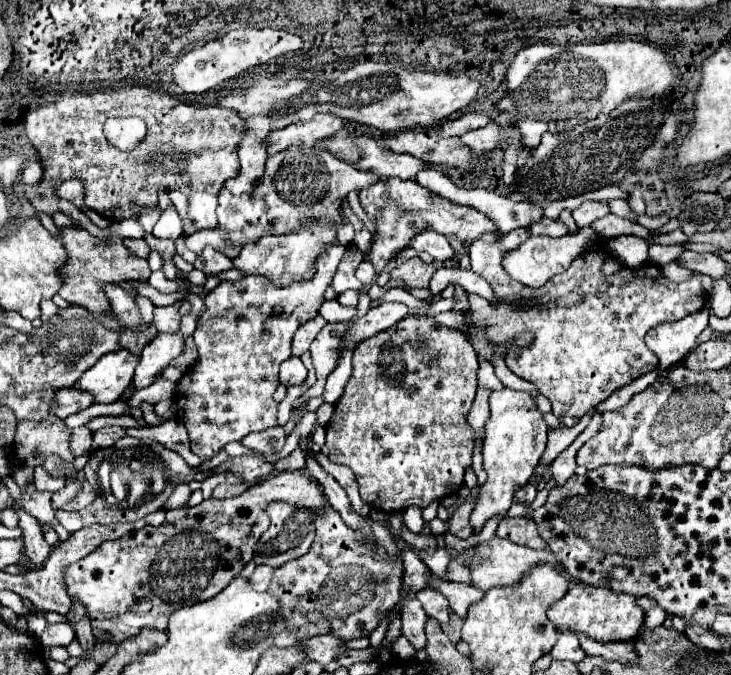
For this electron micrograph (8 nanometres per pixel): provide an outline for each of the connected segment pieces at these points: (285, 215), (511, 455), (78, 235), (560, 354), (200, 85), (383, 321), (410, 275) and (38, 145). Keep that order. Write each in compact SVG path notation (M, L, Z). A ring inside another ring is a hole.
M291 145L289 149L267 157L265 173L255 181L251 193L231 195L227 189L219 193L217 219L219 227L211 231L197 231L185 239L185 245L195 253L211 245L215 251L235 259L243 245L255 243L265 233L287 233L299 227L309 217L323 217L339 223L339 207L349 191L361 191L377 181L377 175L355 171L349 163L333 157L329 151Z
M507 387L501 391L493 391L489 395L489 409L491 417L487 421L483 441L483 469L487 471L487 481L481 485L477 507L471 513L471 525L475 527L475 531L479 531L483 523L493 515L507 513L513 503L515 489L531 479L545 451L549 431L543 413L537 409L535 399L529 393L513 391Z
M59 227L59 241L63 243L67 251L67 261L59 267L59 277L63 279L63 287L59 289L59 295L69 301L71 305L83 305L93 315L99 315L107 327L115 327L115 319L107 315L107 297L103 295L101 285L105 283L125 283L129 279L147 281L151 275L147 259L135 257L121 239L107 239L105 243L97 237L91 237L87 231L77 227Z
M545 217L539 223L531 223L529 227L521 227L521 229L515 229L515 231L503 235L493 245L487 245L483 241L473 241L473 245L469 248L471 269L480 274L485 281L491 281L497 301L491 305L487 299L483 299L475 293L469 293L467 295L469 297L469 311L465 313L465 317L469 321L461 333L469 339L469 343L477 351L479 359L485 359L489 363L495 359L495 349L505 347L507 367L517 377L533 383L539 389L539 393L543 393L551 401L553 415L559 417L561 423L565 423L565 427L573 427L585 415L585 411L589 407L597 405L599 401L605 401L613 391L621 389L629 381L633 381L633 379L641 377L643 373L657 367L657 363L659 363L657 355L643 341L645 333L651 327L655 327L663 321L679 321L679 319L699 311L707 303L707 295L701 287L699 273L693 273L691 279L687 279L683 283L673 283L671 279L667 279L663 275L661 267L653 265L653 263L645 263L637 269L625 267L613 275L605 275L603 265L607 261L607 255L605 255L603 247L587 249L585 253L581 253L579 257L573 259L571 267L565 273L555 275L539 289L531 289L523 283L515 283L503 271L501 257L507 251L519 247L519 243L523 243L527 237L533 237L533 235L563 237L563 235L569 235L569 229L561 219L547 219ZM527 331L533 333L533 343L529 347L517 347L515 337L519 337L521 333L527 333Z
M241 27L233 29L227 35L207 41L205 45L193 47L185 55L181 55L175 63L173 69L173 79L175 83L185 91L185 93L205 93L213 87L217 87L223 79L237 77L249 67L261 65L277 55L283 55L287 51L297 51L303 47L303 41L299 35L283 31L283 29L271 29L271 27Z
M381 303L379 307L373 307L365 317L353 321L349 331L347 331L347 337L351 341L359 343L363 339L369 339L369 337L377 335L379 331L385 331L385 329L393 327L407 313L409 313L409 309L403 303Z
M413 257L407 263L395 267L391 271L391 279L399 279L407 287L427 287L431 275L441 267L443 267L441 261L423 263L419 257Z
M123 87L123 89L111 89L101 91L95 95L65 95L63 99L55 103L47 103L37 107L33 113L25 119L27 137L31 145L39 151L39 161L43 165L43 175L39 183L28 187L25 195L32 206L39 213L53 215L59 213L59 197L55 189L67 181L67 179L81 179L85 185L85 197L83 201L111 221L121 221L129 217L137 217L135 205L155 205L157 203L157 191L207 191L211 195L217 195L223 183L237 175L237 143L243 135L243 123L235 111L219 109L219 107L201 107L201 105L187 105L179 99L175 99L169 93L163 91L151 91L145 87ZM109 115L137 115L147 123L147 137L131 153L117 151L111 147L103 135L103 123Z

